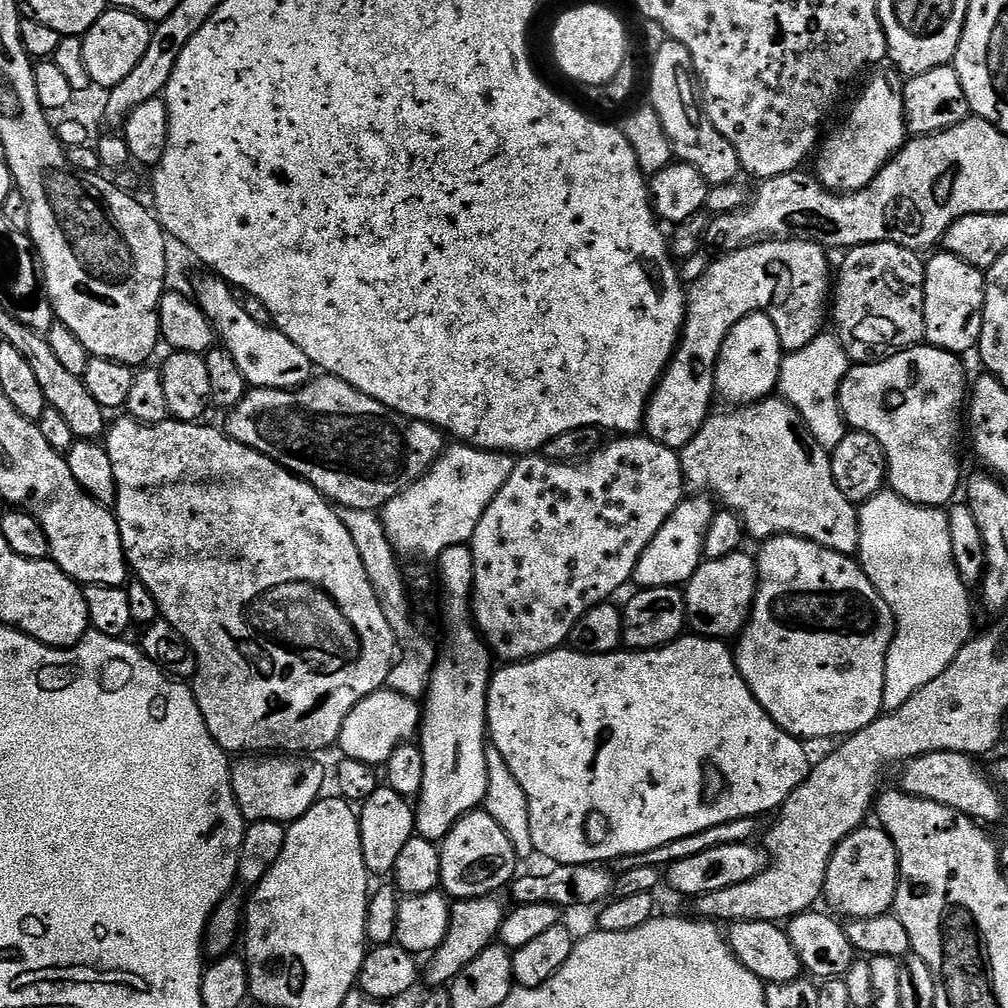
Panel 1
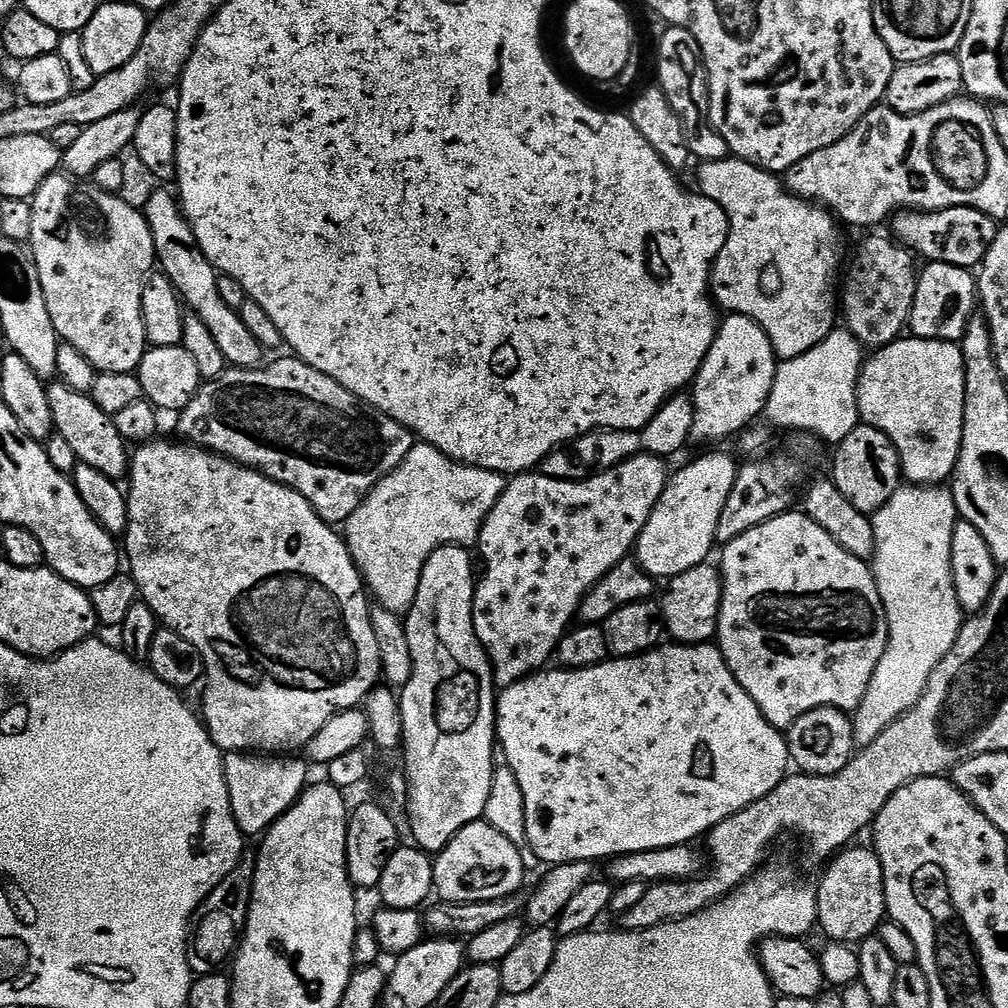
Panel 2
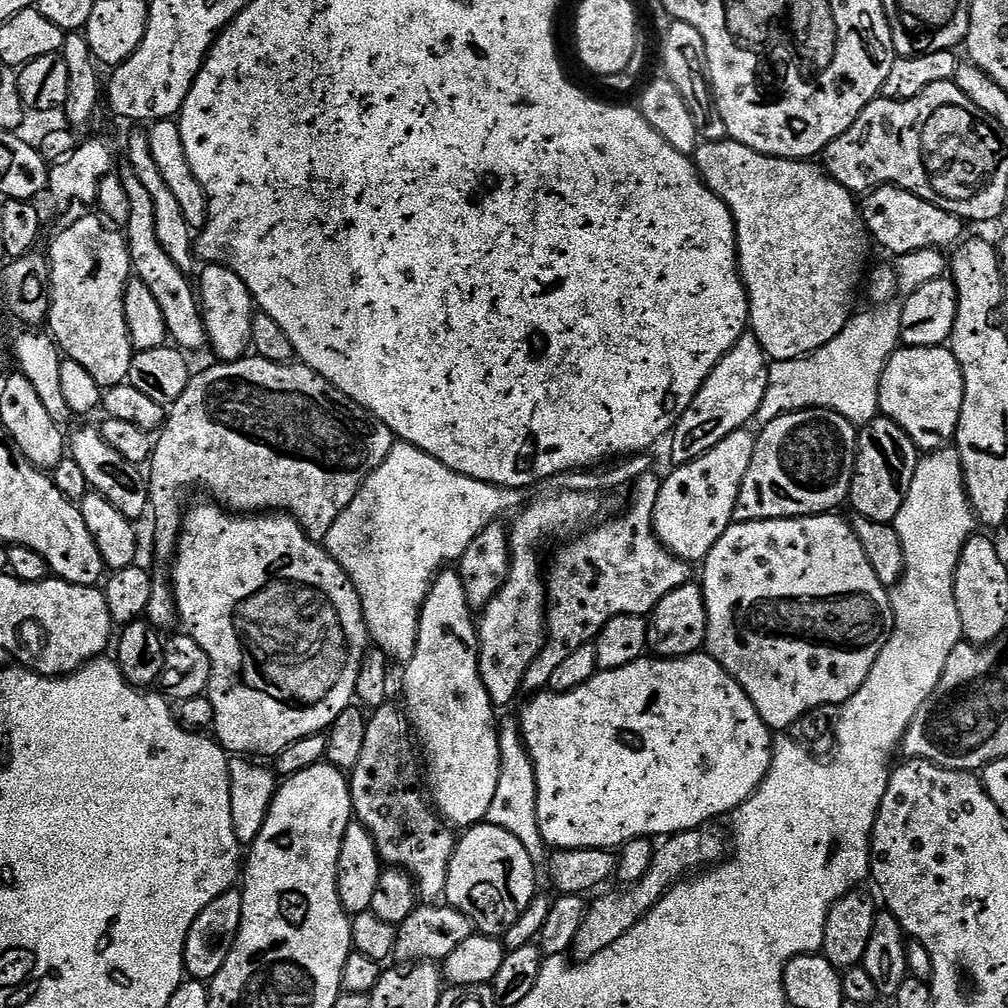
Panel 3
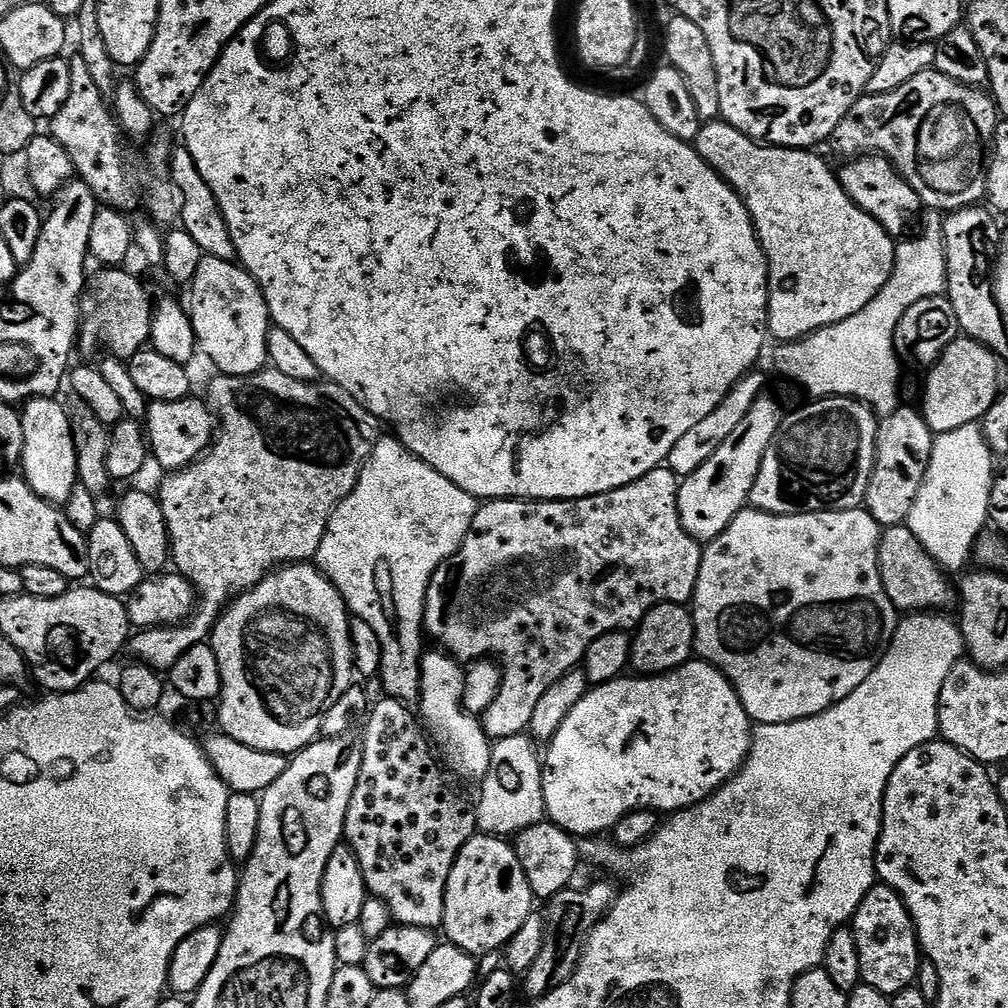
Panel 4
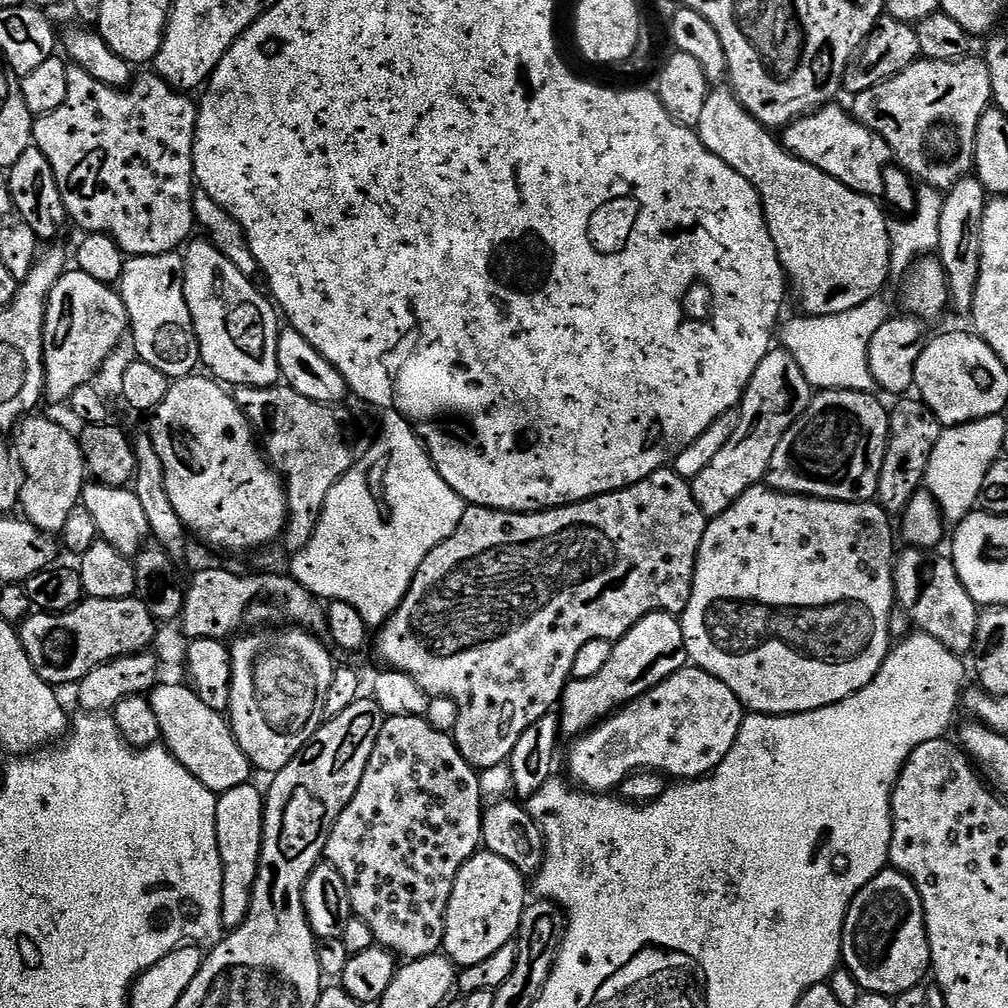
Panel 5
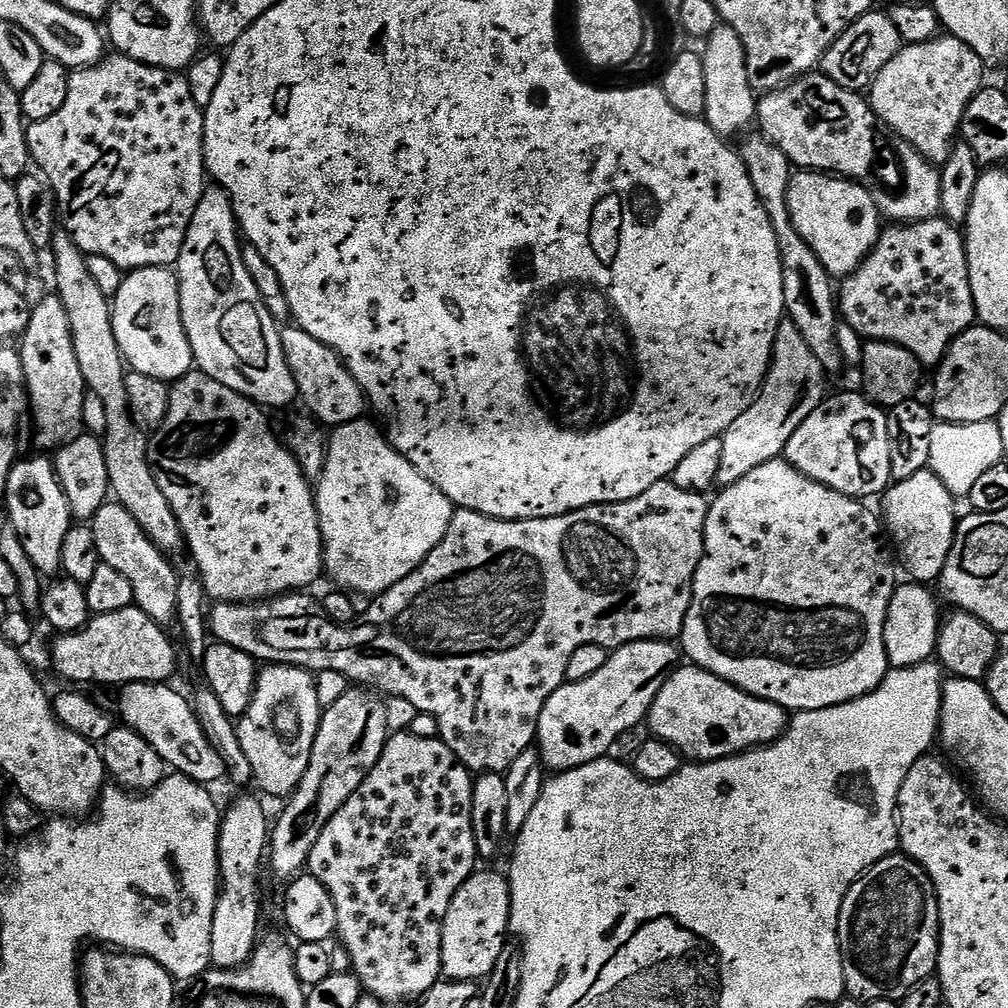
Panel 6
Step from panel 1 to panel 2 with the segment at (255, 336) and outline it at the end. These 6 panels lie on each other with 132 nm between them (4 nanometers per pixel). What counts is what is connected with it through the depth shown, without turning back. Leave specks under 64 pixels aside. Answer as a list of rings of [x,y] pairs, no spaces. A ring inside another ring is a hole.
[[[156,192],[145,204],[142,211],[148,220],[148,225],[154,238],[154,250],[159,271],[174,286],[180,295],[181,301],[191,315],[196,316],[207,326],[214,342],[222,349],[222,354],[227,358],[233,368],[259,368],[265,363],[266,350],[261,346],[254,334],[246,330],[246,322],[242,322],[239,311],[226,302],[222,302],[222,294],[218,294],[220,276],[216,268],[202,254],[198,238],[184,217],[184,210],[179,199],[168,192]]]

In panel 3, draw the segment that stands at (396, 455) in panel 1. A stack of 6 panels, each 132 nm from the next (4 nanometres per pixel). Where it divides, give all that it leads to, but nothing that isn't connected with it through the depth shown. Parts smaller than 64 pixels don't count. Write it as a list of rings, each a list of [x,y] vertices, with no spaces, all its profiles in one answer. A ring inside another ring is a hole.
[[[255,354],[238,360],[216,362],[213,368],[208,368],[205,372],[198,373],[197,376],[195,373],[189,379],[186,390],[182,390],[182,398],[175,400],[167,409],[166,419],[159,429],[158,435],[152,446],[152,459],[146,465],[148,507],[150,519],[152,518],[153,522],[156,523],[156,529],[152,532],[153,538],[156,539],[156,556],[160,560],[168,561],[173,559],[180,539],[182,531],[180,495],[187,488],[192,488],[195,484],[200,488],[205,488],[212,495],[209,497],[213,501],[219,502],[225,509],[236,514],[287,514],[299,522],[311,540],[320,542],[330,530],[330,526],[334,526],[338,514],[342,514],[342,510],[346,510],[346,506],[350,506],[350,502],[354,502],[358,490],[366,482],[368,475],[374,470],[378,470],[378,466],[382,466],[382,462],[386,462],[386,458],[391,454],[394,447],[394,437],[389,428],[369,419],[364,409],[345,398],[333,384],[326,382],[326,378],[319,376],[314,369],[307,368],[299,362],[275,364],[269,360],[262,360]]]

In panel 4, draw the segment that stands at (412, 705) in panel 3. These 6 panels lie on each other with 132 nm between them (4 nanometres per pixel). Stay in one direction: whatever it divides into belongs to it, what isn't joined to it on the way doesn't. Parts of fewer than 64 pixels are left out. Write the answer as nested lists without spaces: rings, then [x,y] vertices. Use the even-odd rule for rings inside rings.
[[[427,651],[421,657],[418,701],[420,720],[449,771],[454,776],[456,774],[478,782],[489,772],[492,744],[484,732],[483,723],[477,717],[469,715],[461,702],[464,689],[463,667],[448,653],[436,651]]]

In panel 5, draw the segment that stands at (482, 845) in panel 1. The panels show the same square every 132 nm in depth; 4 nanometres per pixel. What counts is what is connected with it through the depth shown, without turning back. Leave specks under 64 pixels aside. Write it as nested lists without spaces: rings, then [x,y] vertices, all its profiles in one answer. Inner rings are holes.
[[[481,850],[471,856],[458,870],[454,890],[450,894],[448,913],[444,919],[443,955],[460,968],[469,968],[478,962],[486,962],[490,954],[502,950],[502,946],[513,943],[520,931],[524,917],[526,877],[506,858]]]

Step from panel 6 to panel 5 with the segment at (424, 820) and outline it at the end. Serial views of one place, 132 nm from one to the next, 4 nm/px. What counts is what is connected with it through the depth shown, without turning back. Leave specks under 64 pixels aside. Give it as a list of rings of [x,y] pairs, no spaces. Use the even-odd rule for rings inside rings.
[[[390,716],[385,719],[382,730],[378,734],[378,742],[374,746],[374,754],[370,754],[370,762],[366,766],[362,782],[354,798],[342,810],[326,842],[323,854],[326,863],[334,866],[334,870],[342,874],[342,882],[346,882],[353,917],[370,928],[372,939],[379,947],[387,948],[389,952],[405,961],[420,960],[424,956],[434,956],[441,951],[444,942],[444,919],[448,913],[448,903],[450,894],[454,890],[454,882],[458,878],[458,870],[462,870],[464,863],[482,848],[482,822],[485,807],[486,797],[480,789],[480,772],[466,762],[466,758],[458,750],[455,739],[449,733],[434,730],[434,726],[430,726],[430,722],[423,716]]]

